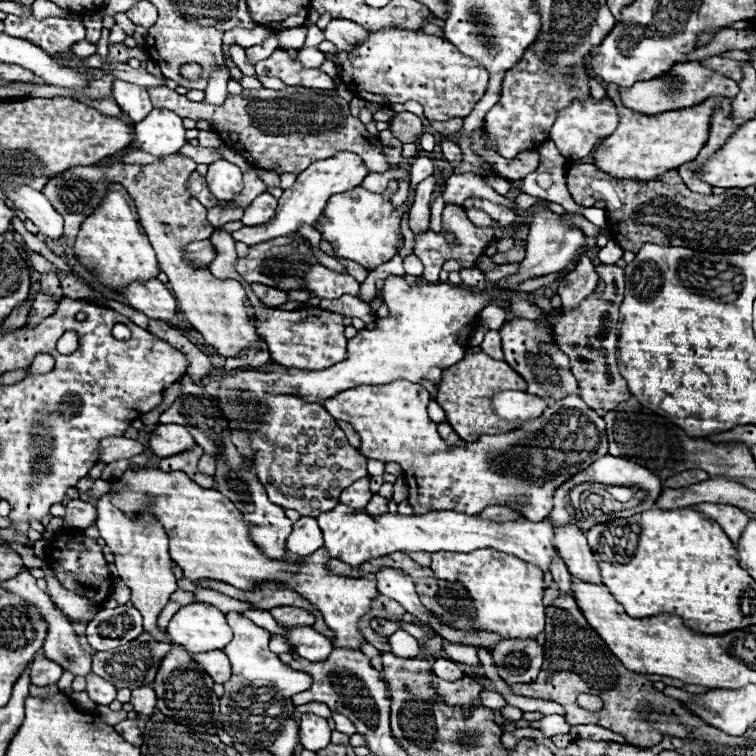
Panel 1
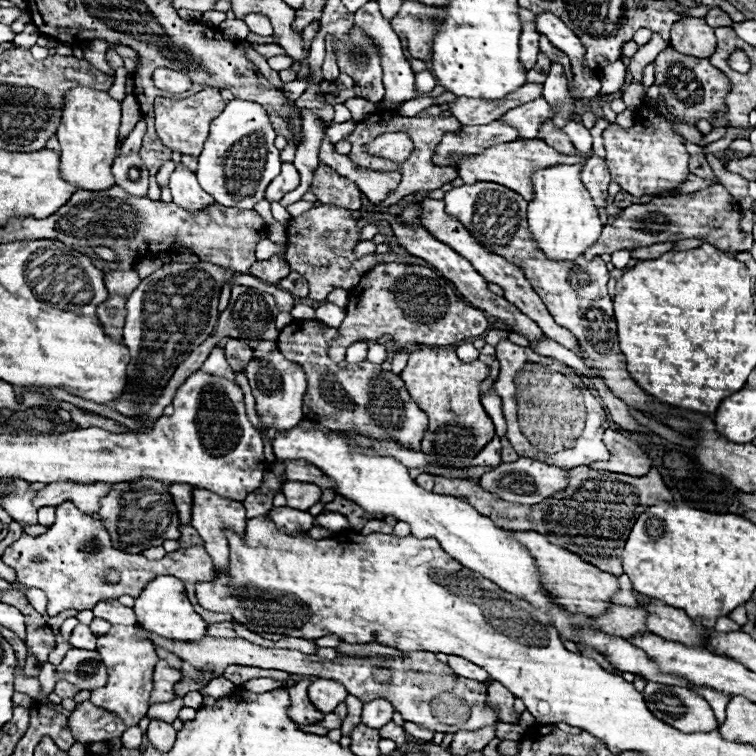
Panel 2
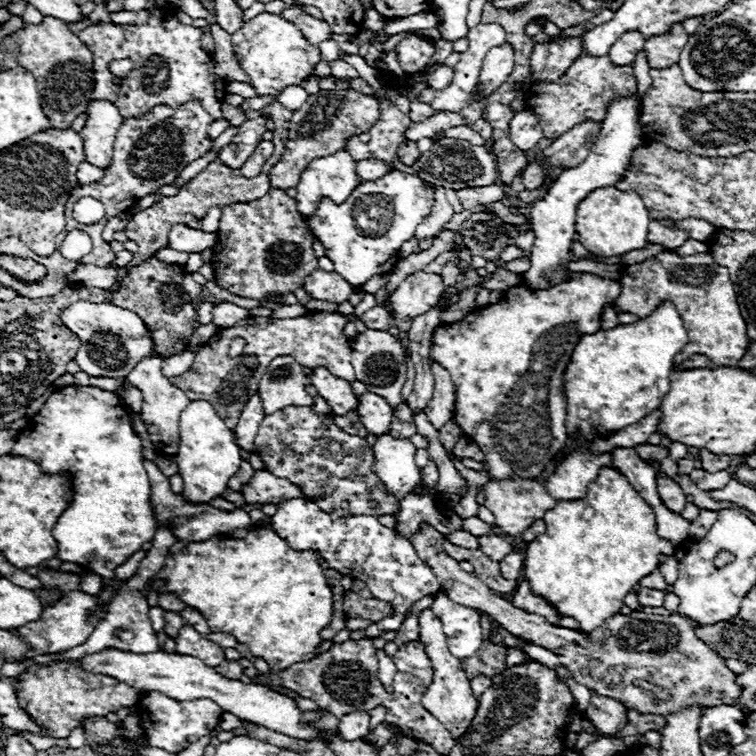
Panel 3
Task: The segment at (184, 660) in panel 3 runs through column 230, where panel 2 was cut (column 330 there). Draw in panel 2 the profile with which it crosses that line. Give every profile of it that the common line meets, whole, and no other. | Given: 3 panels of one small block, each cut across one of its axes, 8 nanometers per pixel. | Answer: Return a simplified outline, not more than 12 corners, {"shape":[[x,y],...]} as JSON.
{"shape":[[316,678],[308,686],[310,702],[330,714],[348,696],[336,680]]}

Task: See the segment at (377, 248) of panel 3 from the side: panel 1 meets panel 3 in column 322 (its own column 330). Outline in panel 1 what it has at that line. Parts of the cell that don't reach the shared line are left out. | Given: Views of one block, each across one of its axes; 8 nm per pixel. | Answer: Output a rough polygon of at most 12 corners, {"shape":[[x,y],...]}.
{"shape":[[358,186],[314,228],[338,258],[374,270],[398,254],[402,216]]}

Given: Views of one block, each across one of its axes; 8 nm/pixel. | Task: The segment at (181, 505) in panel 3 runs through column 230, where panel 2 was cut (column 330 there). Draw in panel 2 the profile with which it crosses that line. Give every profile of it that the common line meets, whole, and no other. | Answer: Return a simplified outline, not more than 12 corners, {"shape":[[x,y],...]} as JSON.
{"shape":[[338,512],[318,514],[318,524],[330,532],[348,528],[348,520]]}

